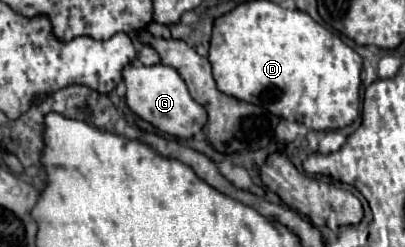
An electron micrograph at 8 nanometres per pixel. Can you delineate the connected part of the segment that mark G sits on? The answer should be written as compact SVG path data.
M141 63L129 65L123 71L123 79L127 85L127 105L129 109L139 115L143 121L151 123L153 127L157 127L163 133L175 135L179 139L189 139L195 133L199 133L203 129L203 125L207 123L207 111L203 105L199 105L187 91L185 81L181 79L179 71L167 65L151 65L145 67Z

